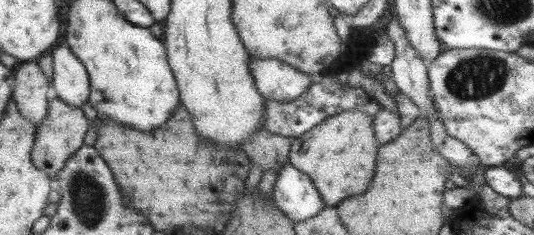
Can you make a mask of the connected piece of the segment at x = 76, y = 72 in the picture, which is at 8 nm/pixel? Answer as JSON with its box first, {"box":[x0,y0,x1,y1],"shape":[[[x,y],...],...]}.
{"box":[50,44,89,108],"shape":[[[60,44],[50,51],[52,59],[52,87],[56,98],[80,108],[89,96],[89,77],[85,67],[77,60],[67,44]]]}

